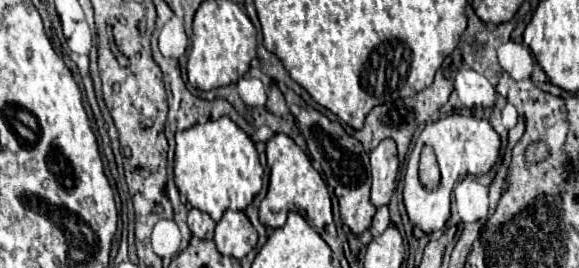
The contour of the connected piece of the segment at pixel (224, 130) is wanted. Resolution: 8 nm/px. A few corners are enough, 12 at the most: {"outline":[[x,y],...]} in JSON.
{"outline":[[228,116],[176,132],[174,182],[218,222],[260,192]]}

